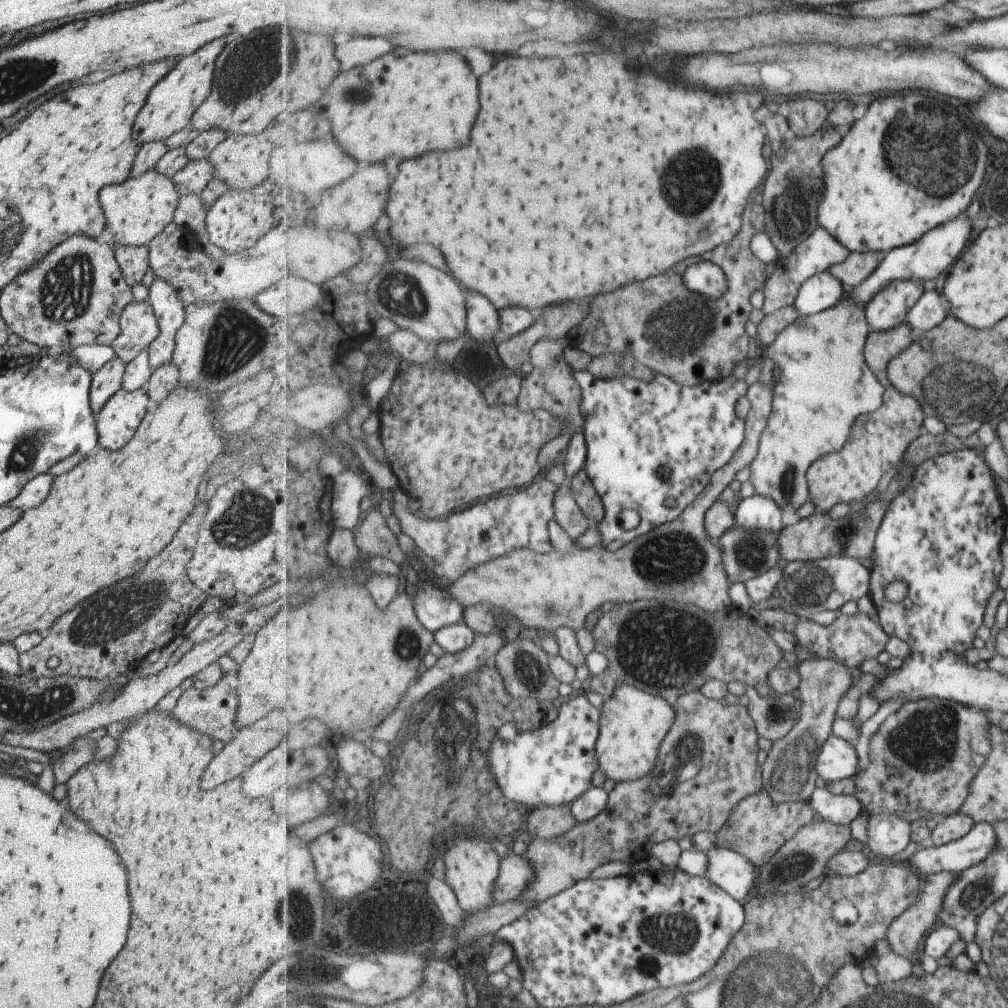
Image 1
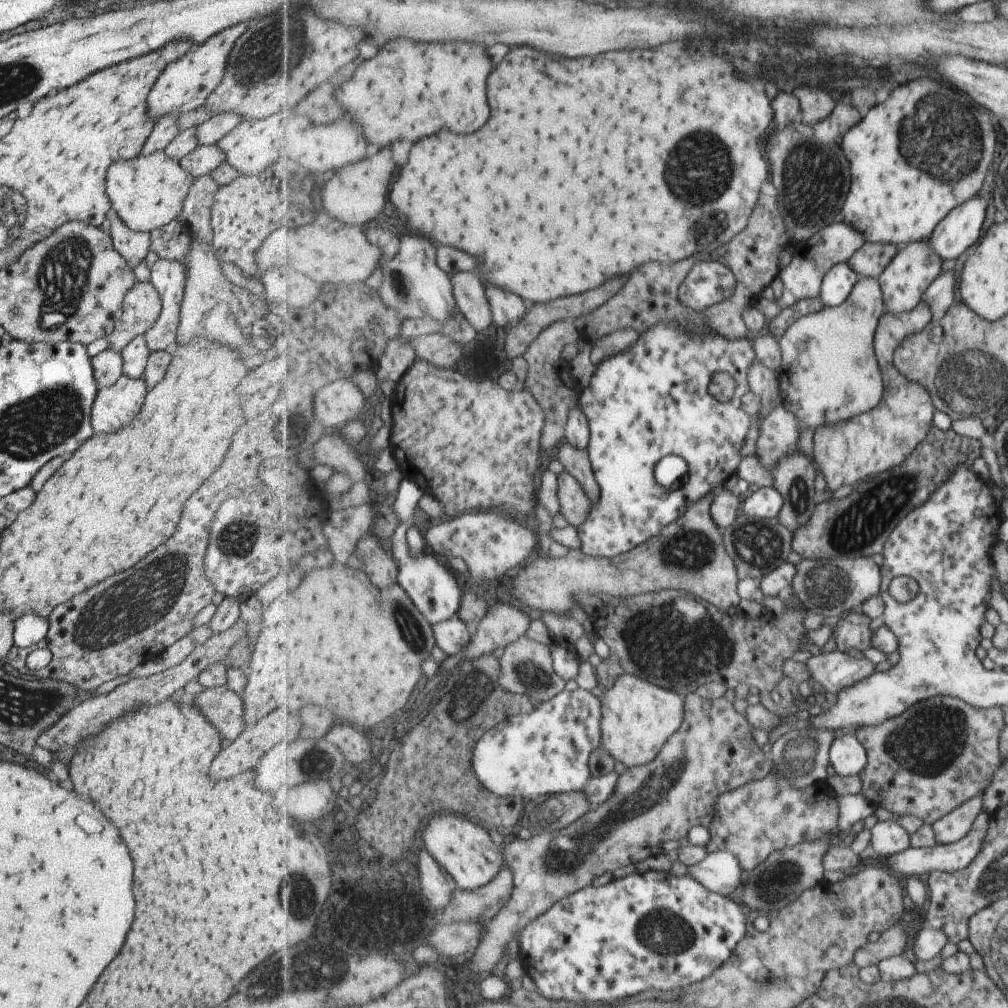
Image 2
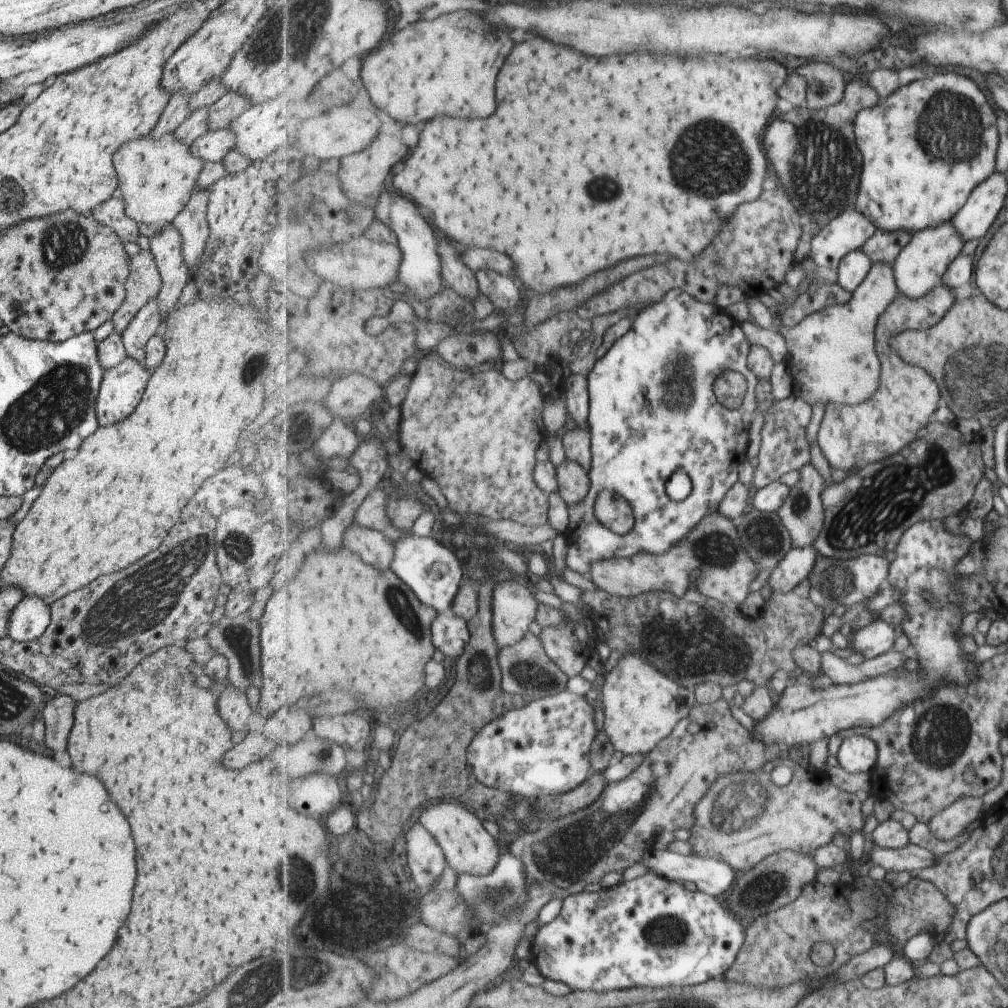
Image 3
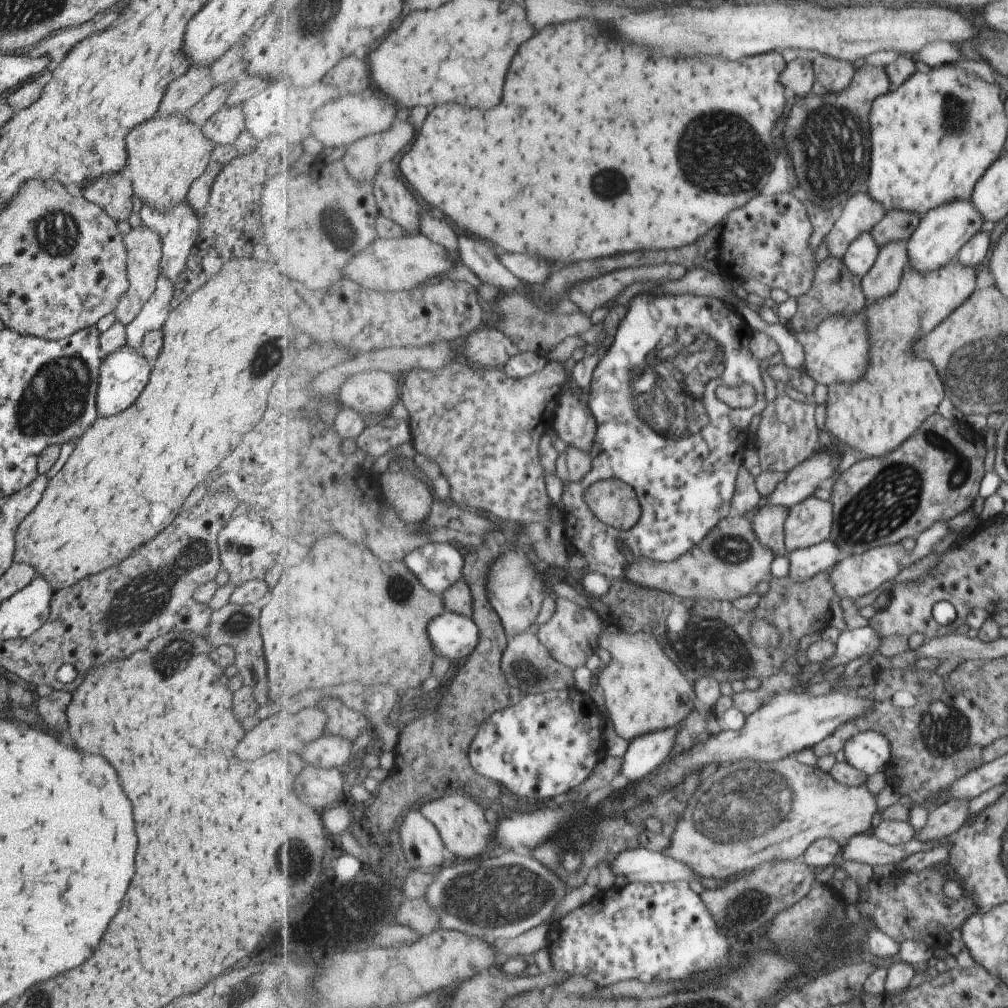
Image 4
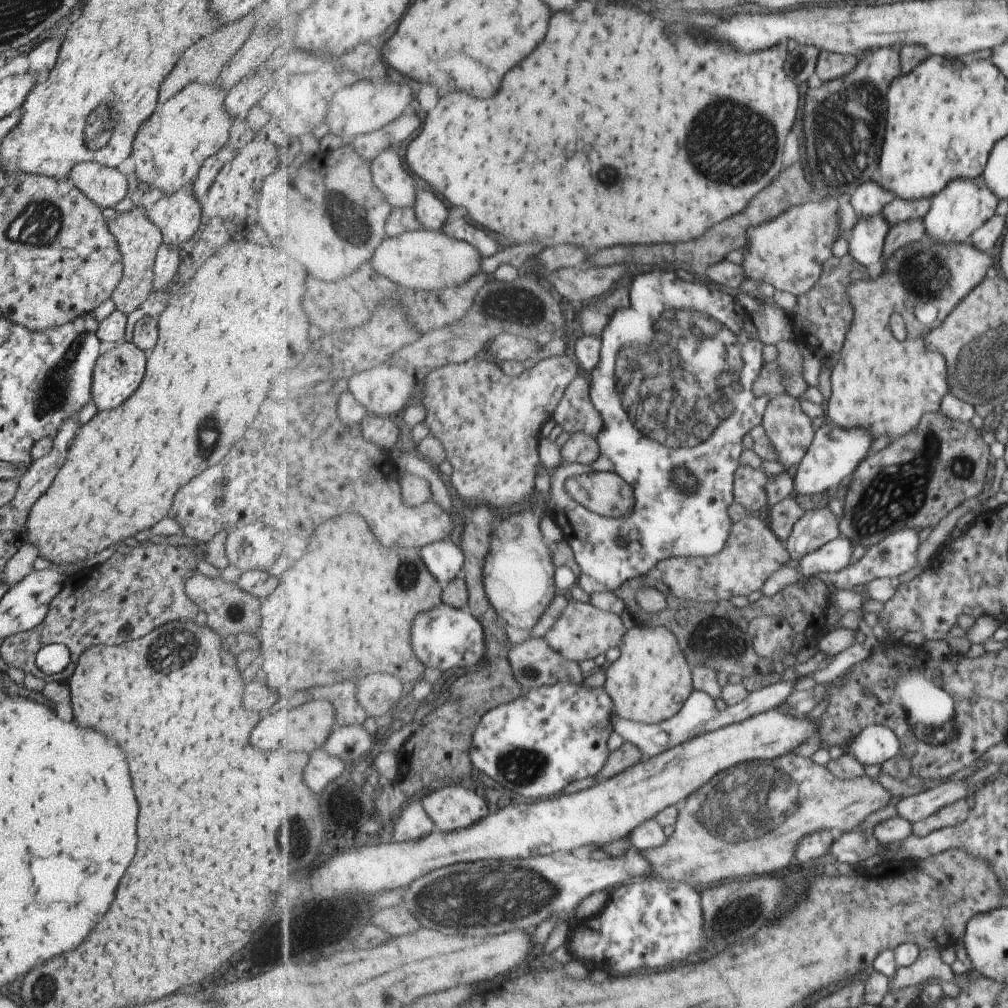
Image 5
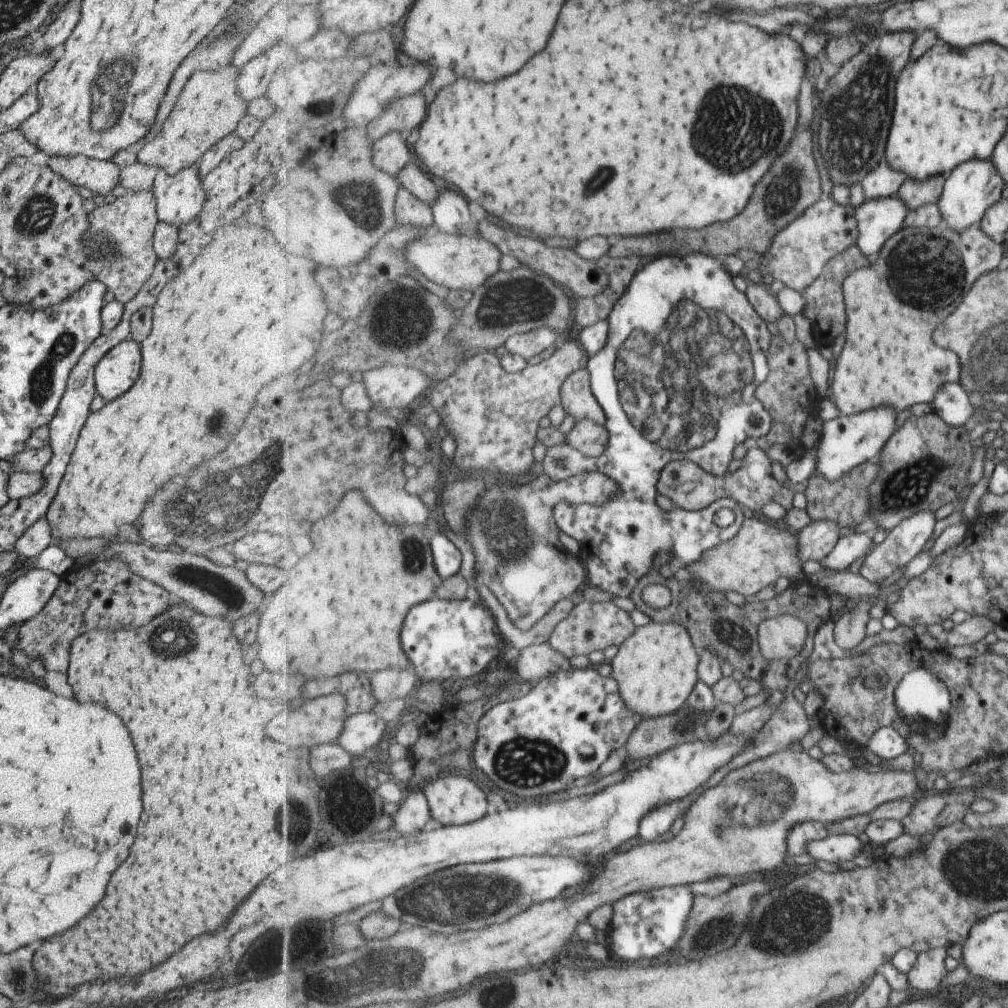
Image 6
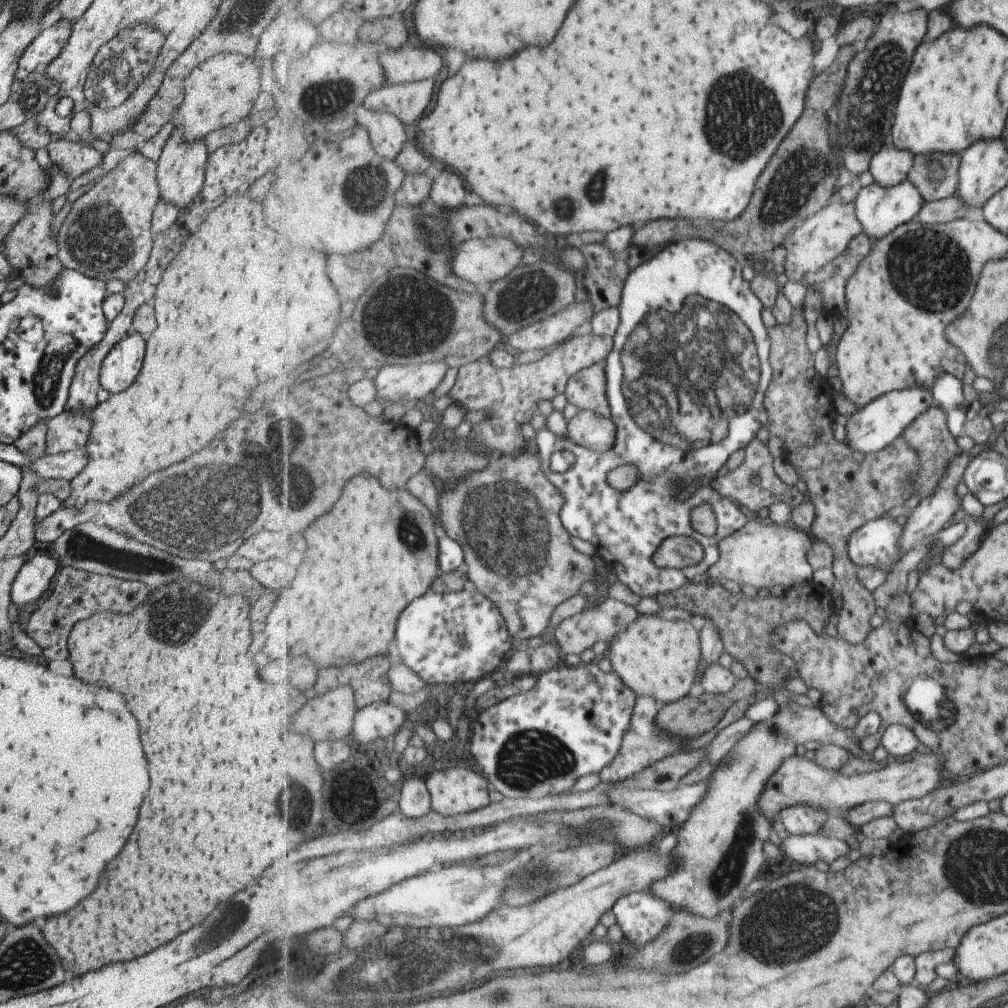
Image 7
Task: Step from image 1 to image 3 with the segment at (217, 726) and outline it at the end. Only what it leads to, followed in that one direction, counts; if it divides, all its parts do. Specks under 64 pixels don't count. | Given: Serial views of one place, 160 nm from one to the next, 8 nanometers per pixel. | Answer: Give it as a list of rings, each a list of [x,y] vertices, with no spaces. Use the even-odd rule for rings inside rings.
[[[226,683],[226,687],[216,698],[219,716],[229,724],[231,730],[241,730],[251,716],[249,704],[245,700],[245,692]]]

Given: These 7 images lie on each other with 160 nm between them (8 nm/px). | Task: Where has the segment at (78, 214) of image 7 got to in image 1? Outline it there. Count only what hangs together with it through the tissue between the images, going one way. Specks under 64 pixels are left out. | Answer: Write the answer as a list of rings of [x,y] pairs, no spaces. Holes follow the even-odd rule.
[[[129,302],[118,317],[119,334],[110,343],[116,358],[129,364],[157,337],[158,326],[148,302]]]

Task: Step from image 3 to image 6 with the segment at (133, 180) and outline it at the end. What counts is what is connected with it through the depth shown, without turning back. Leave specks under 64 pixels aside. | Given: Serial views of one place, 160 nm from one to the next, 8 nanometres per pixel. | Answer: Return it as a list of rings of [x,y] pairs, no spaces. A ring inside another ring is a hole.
[[[231,62],[217,69],[193,72],[183,85],[161,128],[136,152],[135,162],[155,165],[168,175],[197,165],[201,154],[225,135],[233,132],[237,122],[245,116],[247,104],[237,93],[238,74],[239,70],[231,66]]]

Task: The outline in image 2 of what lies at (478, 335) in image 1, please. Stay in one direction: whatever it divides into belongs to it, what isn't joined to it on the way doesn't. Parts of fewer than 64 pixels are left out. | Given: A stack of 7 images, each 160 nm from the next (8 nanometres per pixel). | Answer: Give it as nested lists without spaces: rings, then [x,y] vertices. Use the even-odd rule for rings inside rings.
[[[456,272],[451,276],[456,295],[457,308],[479,331],[489,328],[494,322],[492,308],[481,280],[471,272]]]

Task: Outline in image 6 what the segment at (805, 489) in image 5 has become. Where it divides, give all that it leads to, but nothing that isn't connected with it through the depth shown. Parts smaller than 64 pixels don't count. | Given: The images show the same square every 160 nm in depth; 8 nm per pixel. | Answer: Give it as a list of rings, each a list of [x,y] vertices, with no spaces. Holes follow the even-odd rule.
[[[883,405],[856,415],[839,414],[838,417],[823,422],[815,463],[816,470],[823,473],[828,481],[836,481],[856,466],[880,458],[887,441],[898,430],[897,413],[895,407]]]

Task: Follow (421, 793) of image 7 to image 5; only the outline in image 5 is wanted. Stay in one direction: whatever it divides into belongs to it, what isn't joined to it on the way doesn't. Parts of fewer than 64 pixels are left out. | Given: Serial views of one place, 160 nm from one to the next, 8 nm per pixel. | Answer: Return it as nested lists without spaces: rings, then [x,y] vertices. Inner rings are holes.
[[[421,800],[412,802],[405,807],[395,826],[389,833],[389,838],[397,842],[414,841],[437,830],[430,814],[425,810]]]

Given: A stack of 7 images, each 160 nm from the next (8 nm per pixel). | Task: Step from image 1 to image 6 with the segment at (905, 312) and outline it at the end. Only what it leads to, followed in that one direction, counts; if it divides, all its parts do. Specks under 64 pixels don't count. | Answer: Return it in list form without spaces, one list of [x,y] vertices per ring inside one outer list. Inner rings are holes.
[[[973,159],[959,164],[947,174],[944,191],[938,202],[944,216],[944,227],[955,232],[979,225],[989,205],[1000,200],[1004,179],[990,159]]]

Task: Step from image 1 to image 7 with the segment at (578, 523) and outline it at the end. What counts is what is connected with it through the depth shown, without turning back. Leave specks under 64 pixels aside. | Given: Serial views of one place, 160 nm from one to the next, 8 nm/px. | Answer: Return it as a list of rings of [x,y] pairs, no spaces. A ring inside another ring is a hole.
[[[578,410],[568,422],[568,437],[590,451],[603,453],[616,447],[616,426],[612,418],[605,418],[591,410]]]

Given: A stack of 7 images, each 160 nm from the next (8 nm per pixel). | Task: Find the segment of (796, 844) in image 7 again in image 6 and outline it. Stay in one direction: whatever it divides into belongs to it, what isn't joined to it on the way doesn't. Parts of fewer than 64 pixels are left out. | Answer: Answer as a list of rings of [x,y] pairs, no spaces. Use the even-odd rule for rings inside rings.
[[[829,835],[827,838],[808,842],[808,854],[814,862],[825,860],[831,864],[841,864],[857,858],[863,844],[853,835]]]

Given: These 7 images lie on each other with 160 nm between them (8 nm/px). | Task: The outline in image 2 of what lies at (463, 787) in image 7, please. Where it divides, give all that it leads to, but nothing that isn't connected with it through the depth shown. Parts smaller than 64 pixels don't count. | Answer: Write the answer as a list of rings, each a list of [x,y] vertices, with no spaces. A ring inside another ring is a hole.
[[[445,814],[443,818],[433,818],[424,832],[425,849],[439,862],[454,879],[455,887],[473,892],[489,885],[503,868],[503,852],[489,836],[487,828],[475,824],[475,820],[459,814]]]

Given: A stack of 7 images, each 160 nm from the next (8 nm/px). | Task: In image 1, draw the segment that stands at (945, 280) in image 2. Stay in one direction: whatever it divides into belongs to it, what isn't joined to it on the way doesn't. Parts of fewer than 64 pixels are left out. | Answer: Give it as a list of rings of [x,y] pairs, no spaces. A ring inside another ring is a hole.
[[[940,287],[925,292],[924,297],[909,312],[907,324],[913,328],[914,341],[917,338],[923,338],[926,333],[941,326],[945,321],[945,308],[941,302],[941,295]]]

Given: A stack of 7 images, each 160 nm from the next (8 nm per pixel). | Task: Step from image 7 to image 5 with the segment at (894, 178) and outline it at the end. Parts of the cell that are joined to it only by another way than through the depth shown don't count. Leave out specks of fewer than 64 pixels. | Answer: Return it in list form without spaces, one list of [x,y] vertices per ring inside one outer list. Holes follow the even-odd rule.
[[[877,177],[865,182],[859,187],[859,190],[851,196],[851,204],[857,214],[857,220],[863,217],[872,217],[876,214],[883,214],[890,202],[896,194],[893,191],[887,190]]]

